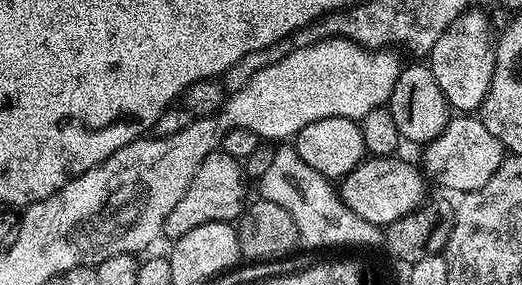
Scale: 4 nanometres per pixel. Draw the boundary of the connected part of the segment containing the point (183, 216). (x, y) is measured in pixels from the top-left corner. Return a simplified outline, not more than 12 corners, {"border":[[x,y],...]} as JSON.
{"border":[[211,152],[165,218],[174,242],[209,222],[238,221],[240,161]]}

